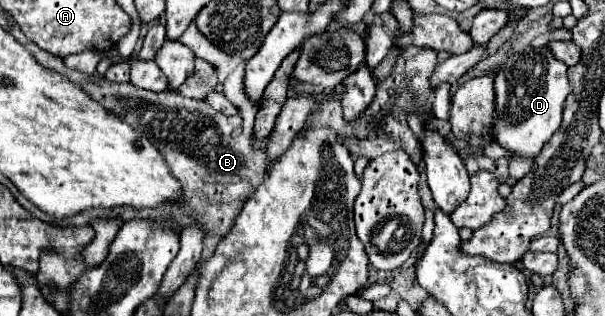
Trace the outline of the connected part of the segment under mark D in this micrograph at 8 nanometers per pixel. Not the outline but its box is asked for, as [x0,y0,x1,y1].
[492,46,570,158]

